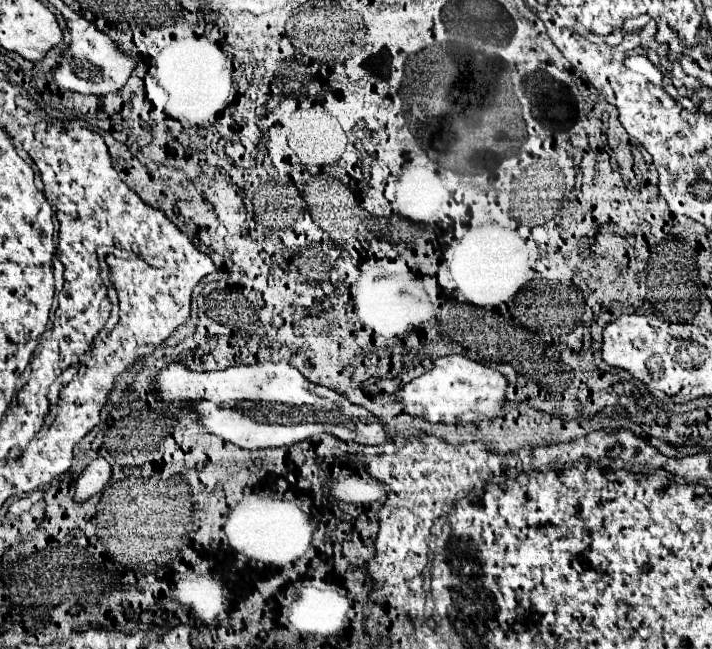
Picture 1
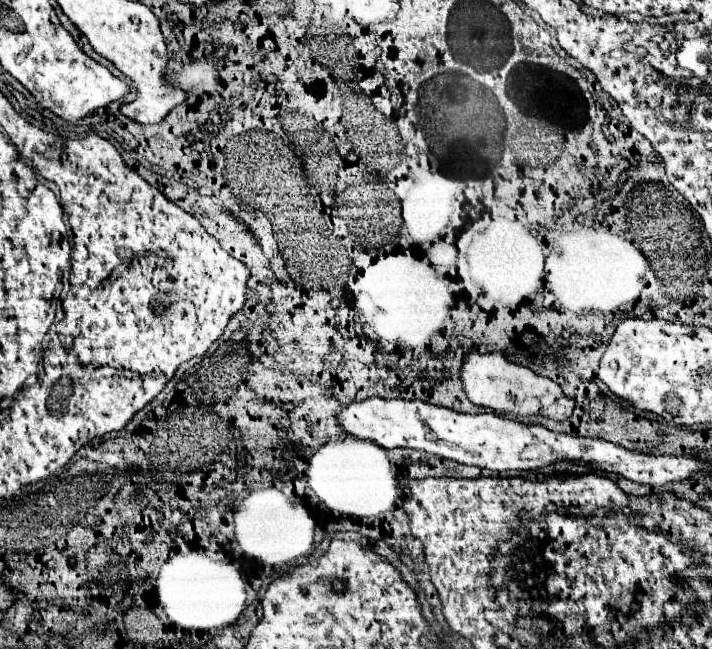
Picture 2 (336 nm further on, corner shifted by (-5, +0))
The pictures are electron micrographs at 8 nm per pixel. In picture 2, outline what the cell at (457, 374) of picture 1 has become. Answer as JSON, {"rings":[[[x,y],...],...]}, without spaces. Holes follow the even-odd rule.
{"rings":[[[471,351],[461,365],[461,383],[467,399],[473,405],[489,407],[499,415],[505,413],[543,415],[555,421],[563,421],[573,411],[573,401],[563,395],[561,387],[555,381],[533,373],[529,367],[509,361],[501,351],[493,353]]]}

